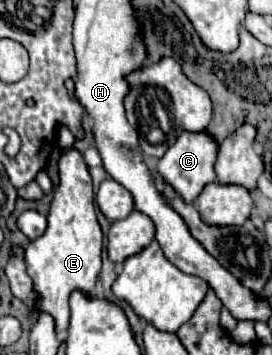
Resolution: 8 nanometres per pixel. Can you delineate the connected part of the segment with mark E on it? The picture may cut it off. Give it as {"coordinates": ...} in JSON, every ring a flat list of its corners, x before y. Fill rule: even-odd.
{"coordinates":[[75,148,63,152,59,160,59,180,61,182,53,194,47,216,47,230,25,250,27,272,37,294,37,302,35,308,29,310,29,318,37,320,39,314,51,314,55,320,55,332,61,332,69,326,69,296,73,290,81,290,83,294,93,296,95,282,101,272,103,250,103,234,93,206,91,176,83,156]]}

